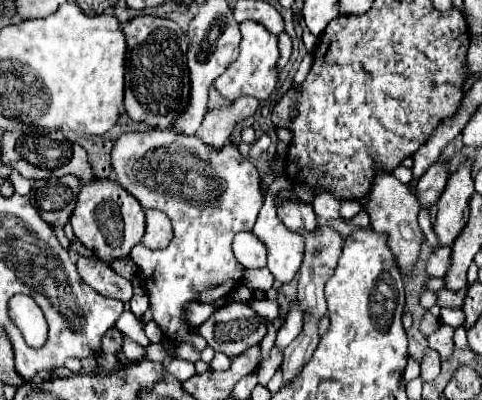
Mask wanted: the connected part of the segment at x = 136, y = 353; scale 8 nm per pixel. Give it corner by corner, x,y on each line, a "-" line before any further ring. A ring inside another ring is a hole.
124,337
124,355
126,355
128,359
140,361
140,359
144,359
144,355
146,355
146,347
138,345
138,343
132,341
130,337

